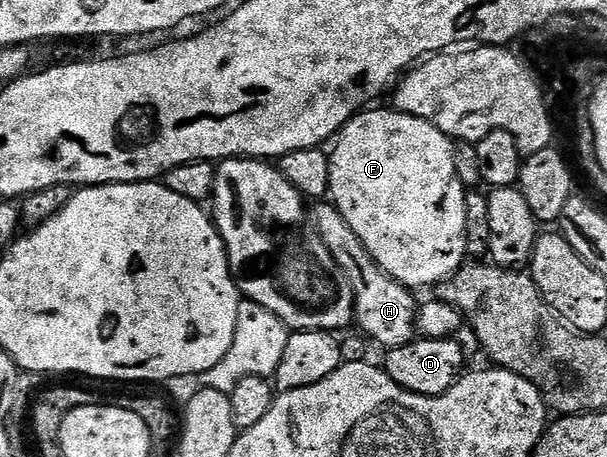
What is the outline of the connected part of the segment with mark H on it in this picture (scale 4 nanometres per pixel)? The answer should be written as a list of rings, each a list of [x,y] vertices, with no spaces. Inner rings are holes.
[[[318,201],[313,204],[312,226],[354,290],[354,317],[357,330],[366,338],[373,339],[382,349],[399,347],[411,342],[416,335],[415,292],[409,287],[403,287],[401,283],[395,283],[385,271],[378,268],[333,202]]]

